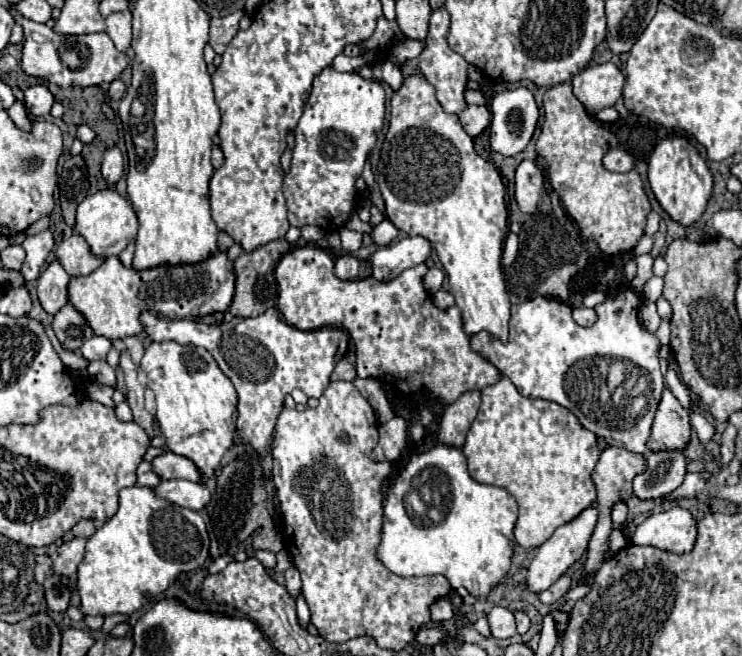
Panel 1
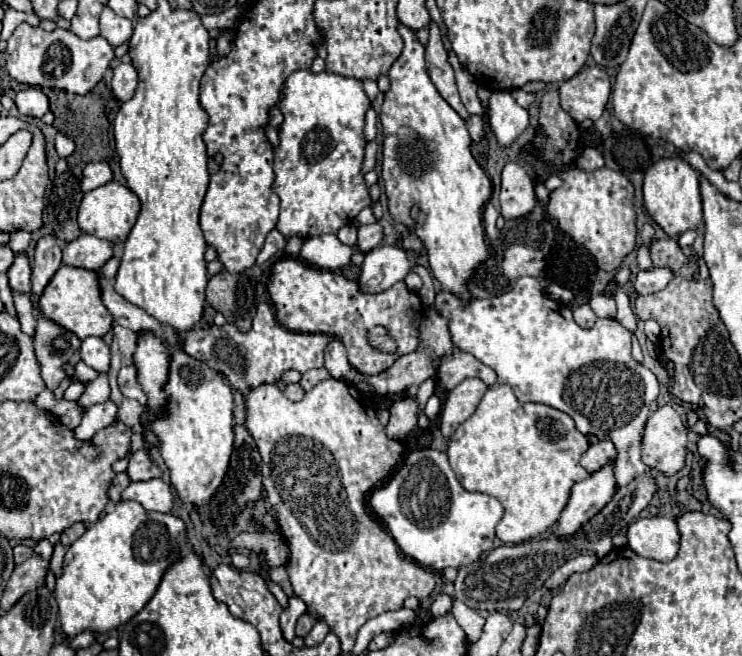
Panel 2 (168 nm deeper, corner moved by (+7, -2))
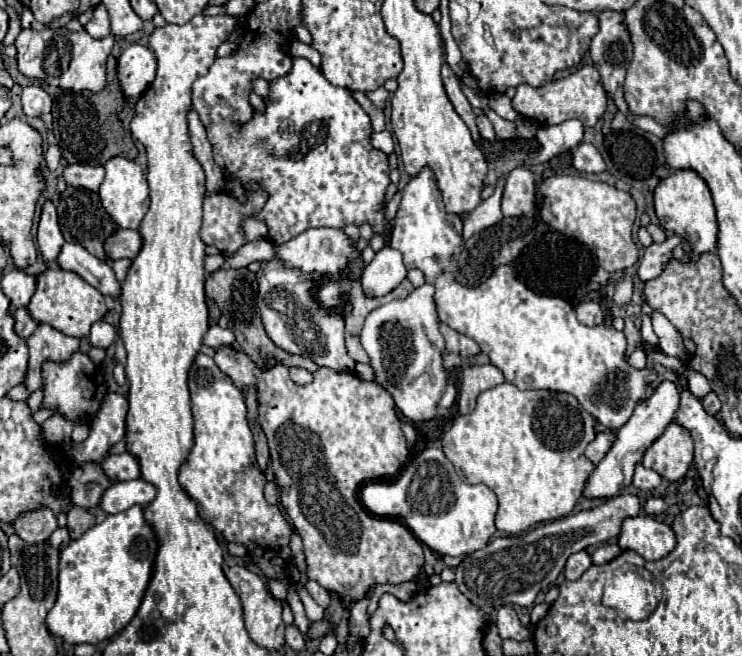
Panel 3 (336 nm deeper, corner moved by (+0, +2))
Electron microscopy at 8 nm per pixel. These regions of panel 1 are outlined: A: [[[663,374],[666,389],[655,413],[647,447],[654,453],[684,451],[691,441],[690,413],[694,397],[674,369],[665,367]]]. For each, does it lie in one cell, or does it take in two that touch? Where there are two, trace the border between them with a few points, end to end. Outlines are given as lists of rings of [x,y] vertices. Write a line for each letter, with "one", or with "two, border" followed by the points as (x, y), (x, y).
A: two, border (666, 388), (683, 406), (690, 410)

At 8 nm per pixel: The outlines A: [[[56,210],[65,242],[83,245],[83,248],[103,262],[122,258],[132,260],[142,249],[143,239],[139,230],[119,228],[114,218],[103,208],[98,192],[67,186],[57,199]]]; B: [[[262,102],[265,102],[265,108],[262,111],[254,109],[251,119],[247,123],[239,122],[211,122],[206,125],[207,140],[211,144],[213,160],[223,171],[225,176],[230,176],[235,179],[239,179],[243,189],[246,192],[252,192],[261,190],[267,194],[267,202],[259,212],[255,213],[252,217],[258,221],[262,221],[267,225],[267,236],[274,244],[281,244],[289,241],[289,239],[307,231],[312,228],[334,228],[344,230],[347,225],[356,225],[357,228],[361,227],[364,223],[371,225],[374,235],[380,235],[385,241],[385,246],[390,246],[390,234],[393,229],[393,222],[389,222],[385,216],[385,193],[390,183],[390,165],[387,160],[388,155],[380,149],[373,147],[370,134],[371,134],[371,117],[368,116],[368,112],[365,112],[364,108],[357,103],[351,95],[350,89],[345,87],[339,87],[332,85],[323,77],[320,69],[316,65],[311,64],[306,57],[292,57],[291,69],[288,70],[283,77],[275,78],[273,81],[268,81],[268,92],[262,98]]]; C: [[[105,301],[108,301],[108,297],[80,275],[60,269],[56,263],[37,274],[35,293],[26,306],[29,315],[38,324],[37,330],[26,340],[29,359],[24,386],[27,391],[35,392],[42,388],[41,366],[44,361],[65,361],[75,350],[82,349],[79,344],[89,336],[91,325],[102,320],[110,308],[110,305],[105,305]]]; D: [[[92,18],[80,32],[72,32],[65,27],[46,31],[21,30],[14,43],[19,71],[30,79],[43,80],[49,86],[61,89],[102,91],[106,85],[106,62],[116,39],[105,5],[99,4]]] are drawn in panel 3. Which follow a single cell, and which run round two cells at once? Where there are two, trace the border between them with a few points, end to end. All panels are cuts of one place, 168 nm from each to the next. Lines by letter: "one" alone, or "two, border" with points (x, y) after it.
A: two, border (120, 228), (103, 244), (103, 248), (111, 261)
B: one
C: two, border (38, 324), (50, 324), (65, 334), (81, 340)
D: two, border (84, 30), (97, 39), (112, 34)

